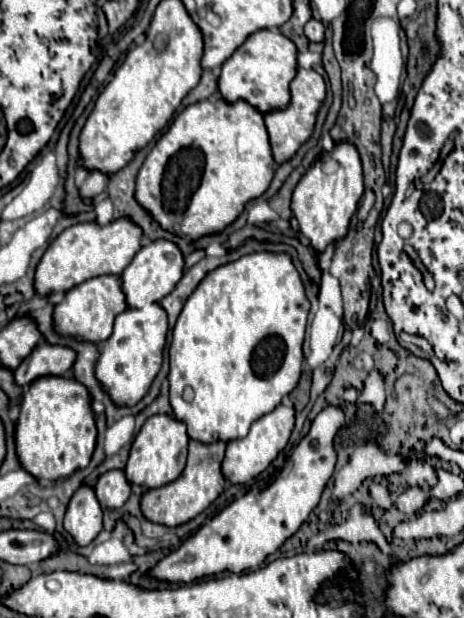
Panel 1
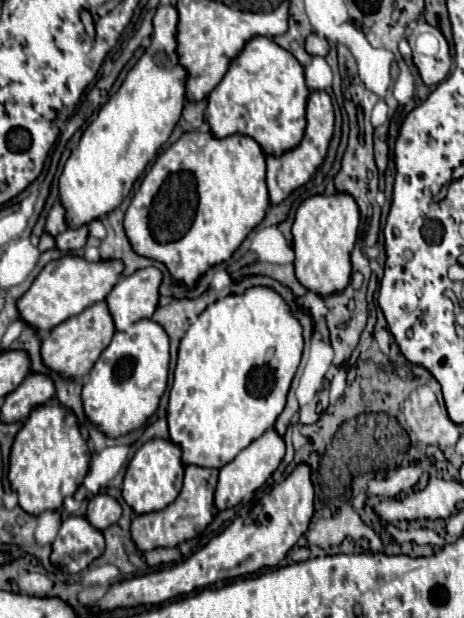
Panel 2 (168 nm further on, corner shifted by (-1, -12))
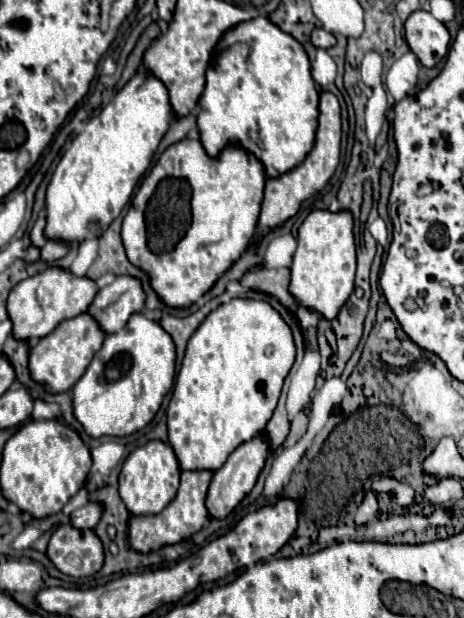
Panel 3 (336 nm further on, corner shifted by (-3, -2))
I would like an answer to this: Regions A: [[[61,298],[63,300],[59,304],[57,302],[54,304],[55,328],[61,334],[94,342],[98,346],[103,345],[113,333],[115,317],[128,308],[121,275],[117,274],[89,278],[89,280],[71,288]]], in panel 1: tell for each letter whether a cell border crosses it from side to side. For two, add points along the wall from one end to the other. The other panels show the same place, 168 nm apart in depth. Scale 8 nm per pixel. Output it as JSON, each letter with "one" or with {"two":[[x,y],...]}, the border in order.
{"A":"one"}

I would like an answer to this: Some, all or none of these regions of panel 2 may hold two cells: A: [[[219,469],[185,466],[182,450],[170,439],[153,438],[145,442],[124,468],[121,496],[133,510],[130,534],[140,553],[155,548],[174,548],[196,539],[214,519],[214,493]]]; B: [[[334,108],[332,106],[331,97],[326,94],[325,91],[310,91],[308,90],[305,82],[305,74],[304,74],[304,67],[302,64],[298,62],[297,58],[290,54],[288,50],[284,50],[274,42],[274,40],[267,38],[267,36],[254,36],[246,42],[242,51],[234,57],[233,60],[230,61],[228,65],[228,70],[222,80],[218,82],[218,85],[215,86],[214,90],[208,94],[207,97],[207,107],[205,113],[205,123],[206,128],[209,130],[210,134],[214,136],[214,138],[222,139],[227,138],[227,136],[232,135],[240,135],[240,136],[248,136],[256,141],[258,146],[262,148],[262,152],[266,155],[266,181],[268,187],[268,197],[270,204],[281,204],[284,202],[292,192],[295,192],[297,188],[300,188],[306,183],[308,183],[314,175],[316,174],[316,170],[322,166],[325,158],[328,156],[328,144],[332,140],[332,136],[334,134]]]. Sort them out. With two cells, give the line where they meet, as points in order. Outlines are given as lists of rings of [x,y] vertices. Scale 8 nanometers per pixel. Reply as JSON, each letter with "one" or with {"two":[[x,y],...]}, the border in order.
{"A":{"two":[[185,466],[181,488],[170,503],[156,511],[134,514]]},"B":{"two":[[311,91],[306,100],[306,124],[300,141],[292,149],[279,156],[266,155]]}}

